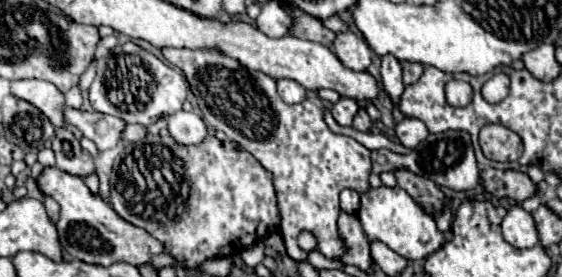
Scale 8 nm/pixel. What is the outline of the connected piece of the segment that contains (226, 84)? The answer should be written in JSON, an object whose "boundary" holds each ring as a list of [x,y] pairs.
{"boundary":[[[166,47],[162,55],[184,71],[204,115],[204,123],[224,131],[230,141],[250,151],[262,167],[274,175],[286,255],[294,261],[306,261],[308,253],[298,247],[296,237],[300,231],[312,231],[318,239],[318,251],[330,259],[340,259],[346,253],[346,243],[338,233],[338,197],[342,189],[354,189],[358,193],[370,189],[370,149],[352,137],[336,135],[328,129],[322,117],[324,103],[314,91],[308,93],[306,101],[286,105],[272,77],[246,71],[238,61],[218,51]]]}

